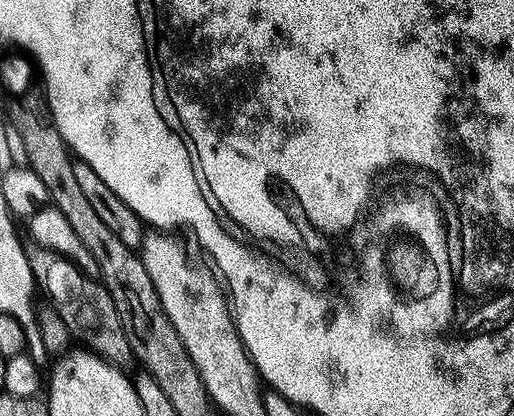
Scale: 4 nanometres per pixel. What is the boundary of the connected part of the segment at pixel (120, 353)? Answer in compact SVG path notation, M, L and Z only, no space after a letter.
M32 246L27 249L30 270L36 279L36 287L41 293L48 295L50 308L58 312L58 316L69 328L71 335L87 351L101 356L107 364L125 366L132 364L134 357L122 328L121 319L114 308L113 299L96 276L87 276L72 261L67 260L49 248Z

